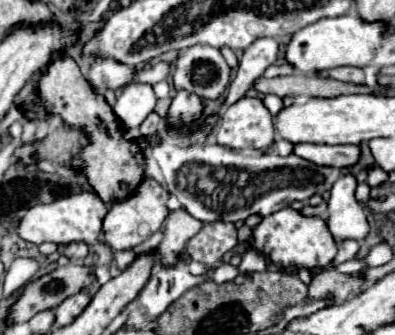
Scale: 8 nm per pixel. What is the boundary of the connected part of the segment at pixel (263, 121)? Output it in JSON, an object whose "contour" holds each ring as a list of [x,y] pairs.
{"contour":[[[243,97],[223,111],[215,141],[229,149],[267,149],[275,141],[271,119],[261,99]]]}

